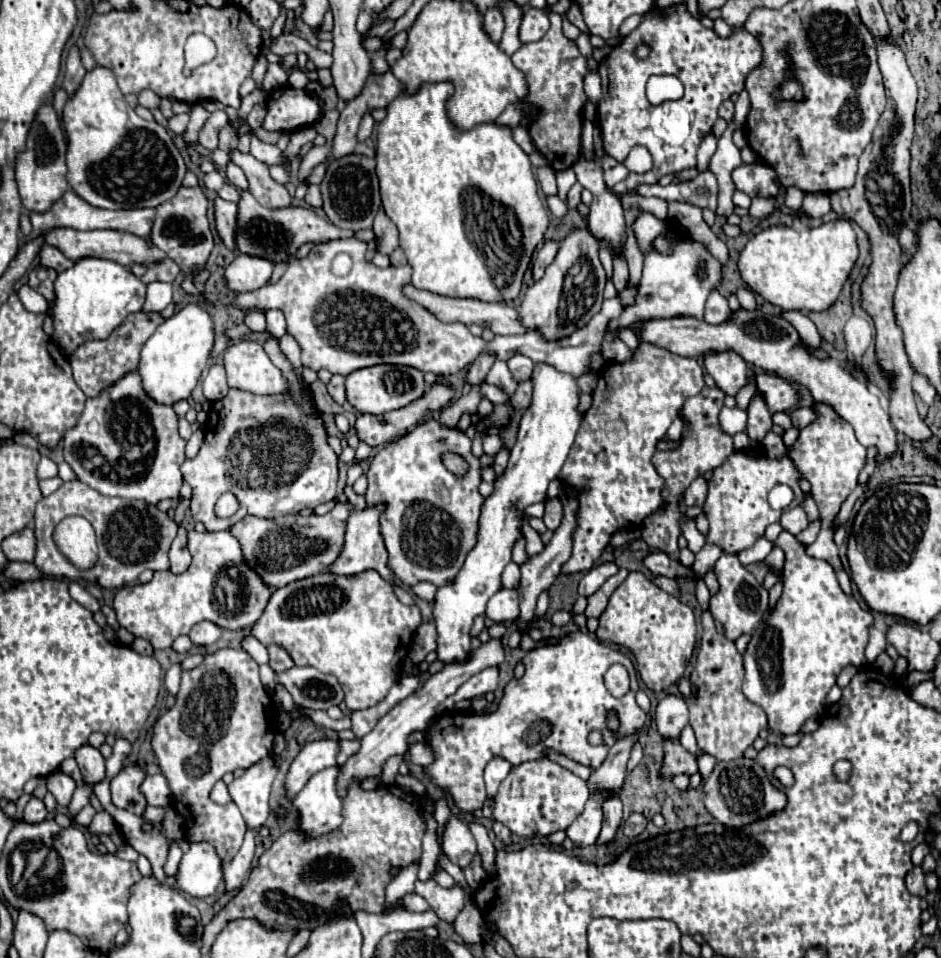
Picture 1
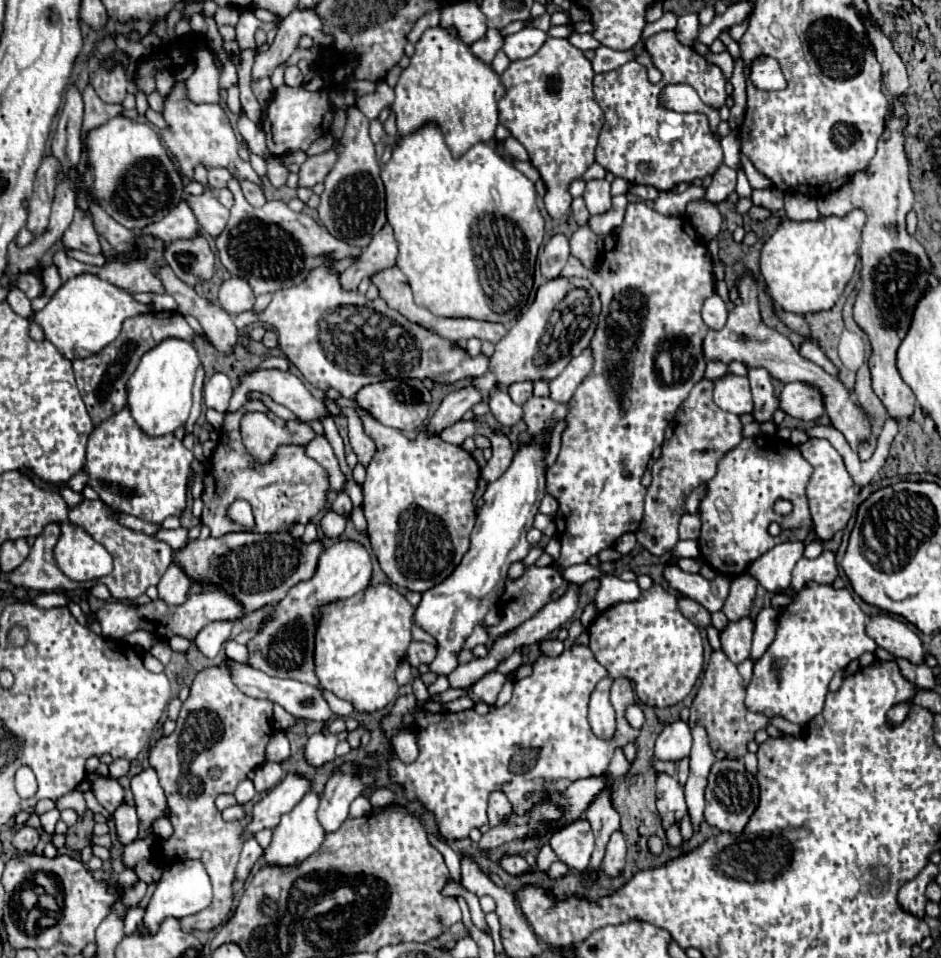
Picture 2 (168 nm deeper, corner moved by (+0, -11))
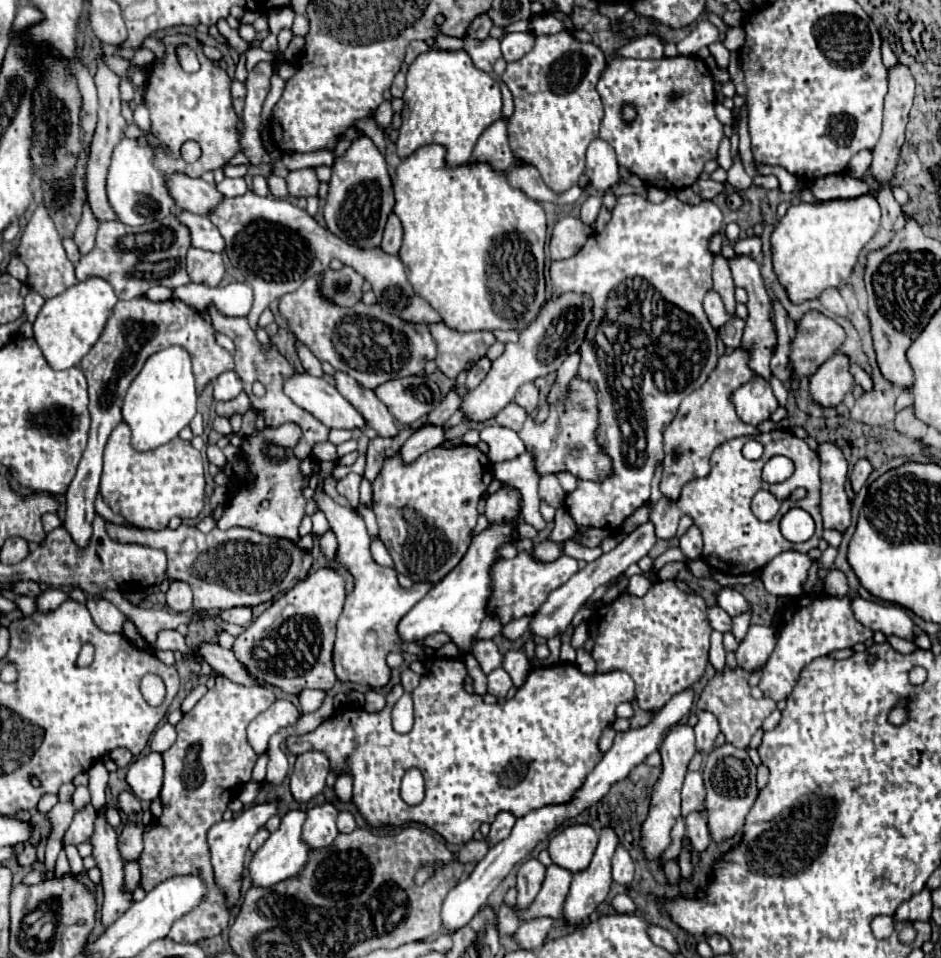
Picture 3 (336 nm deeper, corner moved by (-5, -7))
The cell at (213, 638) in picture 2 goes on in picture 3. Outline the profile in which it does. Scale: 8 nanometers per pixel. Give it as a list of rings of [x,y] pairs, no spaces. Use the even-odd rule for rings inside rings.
[[[233,607],[233,609],[225,609],[221,611],[221,617],[227,621],[227,623],[235,623],[235,625],[241,625],[241,627],[247,627],[253,619],[251,615],[251,607]]]

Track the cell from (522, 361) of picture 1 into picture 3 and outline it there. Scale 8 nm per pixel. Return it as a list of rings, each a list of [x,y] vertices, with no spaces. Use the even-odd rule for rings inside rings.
[[[525,383],[525,385],[517,391],[515,403],[517,403],[519,407],[523,407],[527,413],[531,413],[531,411],[537,409],[537,397],[539,397],[537,387],[535,387],[533,383]]]

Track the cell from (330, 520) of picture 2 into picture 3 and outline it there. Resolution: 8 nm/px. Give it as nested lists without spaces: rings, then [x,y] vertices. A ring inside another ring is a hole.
[[[327,531],[321,539],[319,539],[319,545],[321,545],[321,551],[327,559],[333,559],[335,557],[335,547],[337,547],[337,541],[335,541],[335,535],[333,531]]]

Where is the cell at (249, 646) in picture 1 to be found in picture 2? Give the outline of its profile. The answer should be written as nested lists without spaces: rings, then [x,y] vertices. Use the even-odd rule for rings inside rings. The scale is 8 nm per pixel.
[[[228,641],[226,643],[226,655],[232,659],[232,661],[238,661],[238,663],[246,663],[248,661],[248,647],[246,645],[240,645],[236,641]]]

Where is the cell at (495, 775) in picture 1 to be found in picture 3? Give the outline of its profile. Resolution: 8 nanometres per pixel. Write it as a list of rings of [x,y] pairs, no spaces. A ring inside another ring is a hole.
[[[501,811],[501,813],[497,815],[497,819],[491,823],[489,835],[485,837],[485,841],[489,843],[489,847],[493,847],[493,845],[497,845],[499,841],[507,839],[509,833],[511,833],[511,829],[513,829],[513,825],[515,825],[515,817],[509,815],[507,811]]]

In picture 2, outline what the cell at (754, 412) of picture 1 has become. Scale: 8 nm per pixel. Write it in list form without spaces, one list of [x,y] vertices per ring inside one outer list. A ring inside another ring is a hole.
[[[748,369],[748,379],[754,399],[752,415],[758,423],[766,423],[772,419],[774,411],[778,409],[778,397],[774,395],[772,377],[766,369]]]

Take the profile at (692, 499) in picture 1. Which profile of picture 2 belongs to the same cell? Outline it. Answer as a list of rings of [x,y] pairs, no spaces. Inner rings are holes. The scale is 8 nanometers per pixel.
[[[684,513],[680,519],[680,539],[698,539],[700,527],[702,521],[698,513]]]

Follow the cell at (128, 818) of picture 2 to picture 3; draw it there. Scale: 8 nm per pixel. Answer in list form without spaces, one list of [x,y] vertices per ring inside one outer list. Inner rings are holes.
[[[125,825],[123,827],[123,831],[119,835],[117,847],[119,847],[121,859],[125,863],[139,859],[141,851],[143,851],[143,839],[141,839],[141,835],[143,835],[143,831],[139,827],[135,827],[135,825]]]

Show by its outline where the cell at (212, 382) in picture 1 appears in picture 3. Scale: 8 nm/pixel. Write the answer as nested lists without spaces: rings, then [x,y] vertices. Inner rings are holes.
[[[225,371],[213,383],[213,397],[217,401],[231,401],[243,391],[243,381],[235,371]]]

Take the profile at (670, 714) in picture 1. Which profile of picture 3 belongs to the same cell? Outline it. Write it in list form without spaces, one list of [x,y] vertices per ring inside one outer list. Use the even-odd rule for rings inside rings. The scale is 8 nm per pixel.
[[[679,723],[677,727],[673,727],[663,743],[661,743],[661,759],[663,759],[663,765],[661,765],[661,775],[653,787],[653,793],[651,793],[651,807],[649,807],[649,815],[647,819],[643,821],[641,825],[641,839],[639,839],[639,845],[641,845],[641,851],[645,855],[647,861],[653,861],[653,859],[659,859],[665,849],[671,845],[671,829],[679,817],[679,807],[681,807],[681,785],[683,785],[683,779],[685,779],[685,773],[687,773],[687,765],[689,761],[693,759],[695,755],[695,733],[693,733],[693,727],[689,725],[683,725]]]

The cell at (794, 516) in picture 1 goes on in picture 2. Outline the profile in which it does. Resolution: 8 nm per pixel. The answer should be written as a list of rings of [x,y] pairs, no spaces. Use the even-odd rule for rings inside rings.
[[[784,541],[750,565],[748,573],[758,579],[758,583],[770,593],[782,593],[790,587],[790,575],[796,561],[804,553],[802,541]]]

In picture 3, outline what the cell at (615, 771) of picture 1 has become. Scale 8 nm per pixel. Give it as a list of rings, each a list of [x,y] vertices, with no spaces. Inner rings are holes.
[[[605,827],[601,831],[601,839],[597,845],[597,851],[591,859],[591,865],[573,875],[571,891],[563,905],[561,919],[567,925],[581,925],[589,915],[597,909],[599,903],[605,901],[609,887],[613,883],[611,879],[611,857],[617,847],[617,835],[611,827]]]

